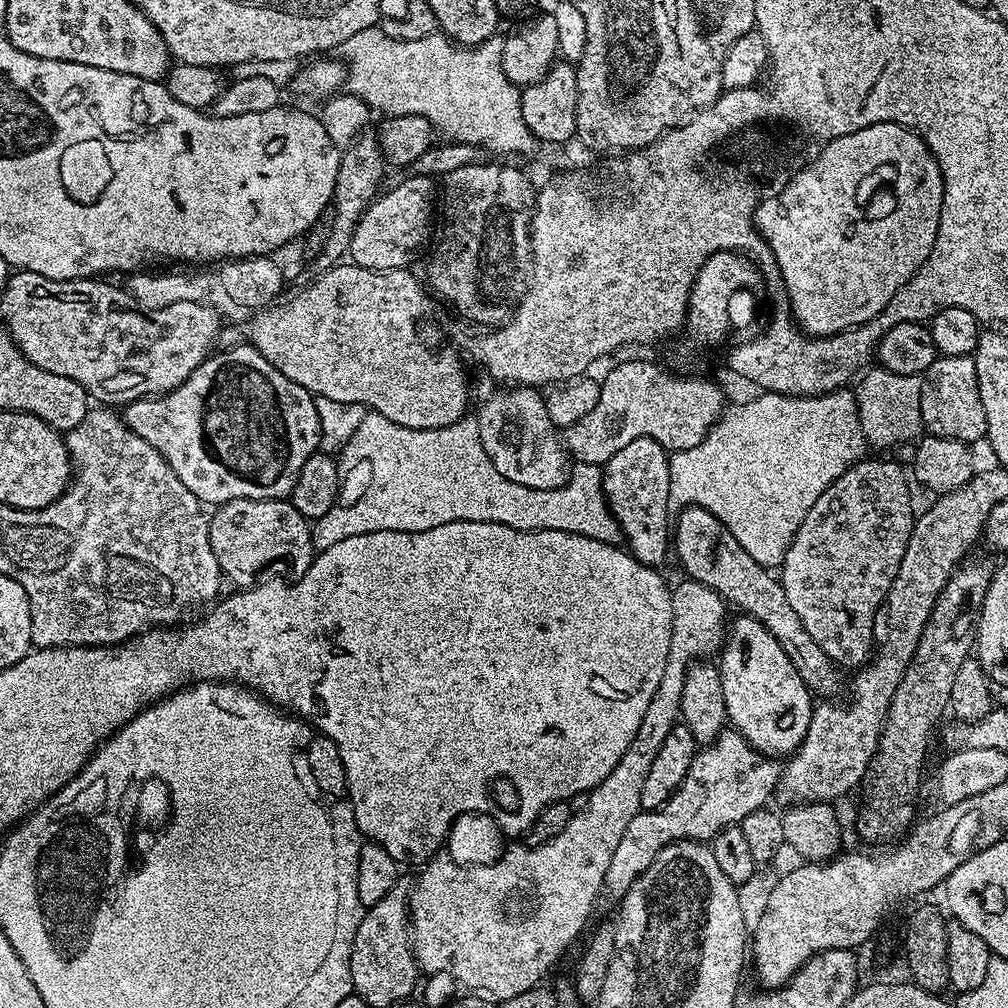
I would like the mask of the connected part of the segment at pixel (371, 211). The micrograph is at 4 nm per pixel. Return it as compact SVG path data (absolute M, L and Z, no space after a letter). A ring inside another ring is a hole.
M409 175L408 180L396 184L392 189L381 191L372 205L362 214L356 224L354 234L347 241L352 251L351 263L363 268L373 268L375 272L385 272L391 268L408 268L420 256L420 251L428 244L428 235L432 232L432 207L438 204L438 184L431 176Z

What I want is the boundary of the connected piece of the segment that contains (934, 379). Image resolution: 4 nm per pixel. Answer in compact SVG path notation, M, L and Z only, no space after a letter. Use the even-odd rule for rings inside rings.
M940 356L922 374L920 382L922 428L929 436L965 442L983 441L988 427L982 394L978 394L978 370L972 356Z

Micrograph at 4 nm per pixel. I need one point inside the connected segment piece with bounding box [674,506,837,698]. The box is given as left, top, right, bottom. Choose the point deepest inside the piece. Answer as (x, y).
(708, 552)

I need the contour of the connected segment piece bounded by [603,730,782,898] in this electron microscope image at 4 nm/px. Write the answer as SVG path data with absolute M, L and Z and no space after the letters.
M735 730L721 732L718 739L711 744L703 745L697 751L696 757L690 762L690 770L686 770L686 778L678 786L678 790L668 801L657 808L642 810L634 818L630 818L630 826L622 833L618 846L614 846L614 858L610 858L610 867L606 869L603 891L615 898L622 898L630 890L630 886L658 858L658 854L667 844L679 840L711 841L724 828L739 826L748 814L765 807L773 799L776 786L780 783L782 764L779 759L764 756L761 752L751 748L742 738L742 734Z

